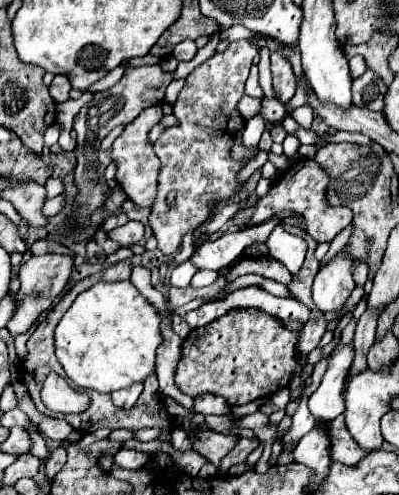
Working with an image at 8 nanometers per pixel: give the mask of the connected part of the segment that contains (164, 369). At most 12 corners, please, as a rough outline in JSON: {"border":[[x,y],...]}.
{"border":[[163,320],[157,350],[159,390],[191,408],[193,398],[179,392],[175,368],[183,340]]}

